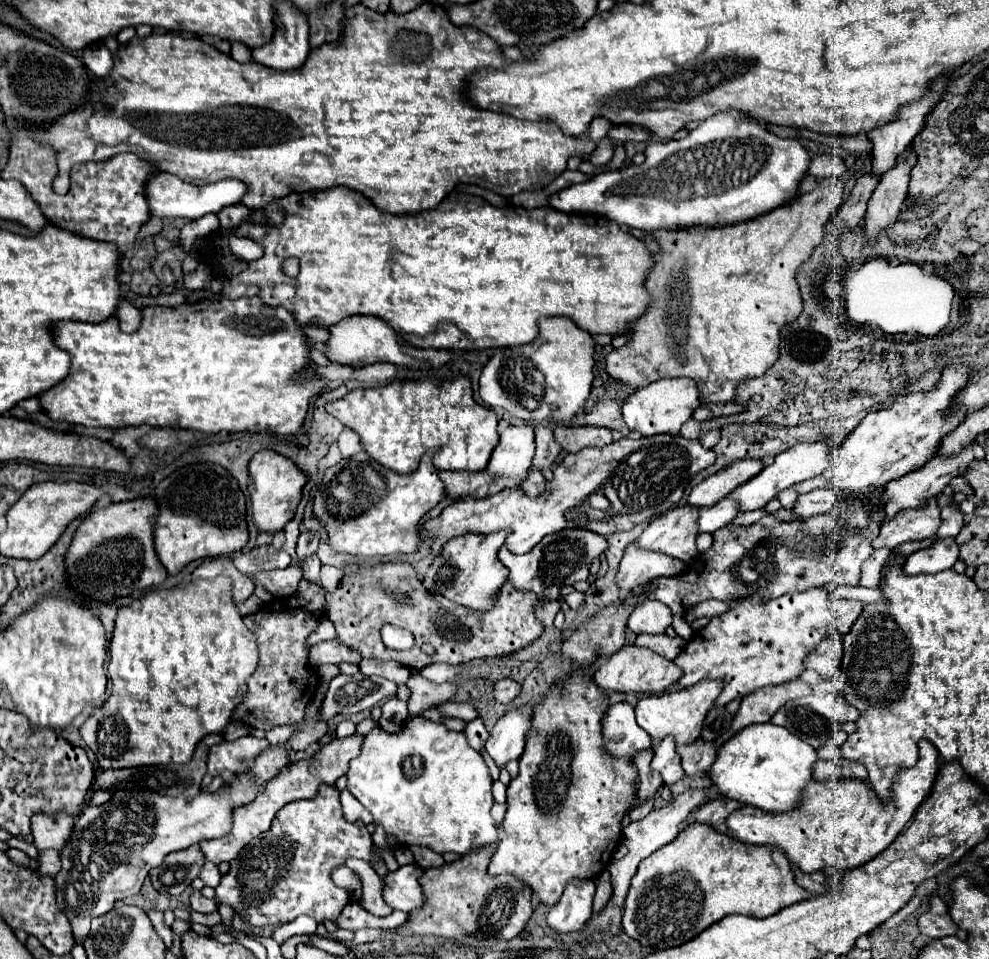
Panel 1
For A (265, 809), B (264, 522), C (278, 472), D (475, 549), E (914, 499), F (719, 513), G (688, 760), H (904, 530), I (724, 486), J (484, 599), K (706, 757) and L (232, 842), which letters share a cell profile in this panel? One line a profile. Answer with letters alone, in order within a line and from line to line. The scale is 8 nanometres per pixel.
A L
B C
D J
E
F
G K
H
I

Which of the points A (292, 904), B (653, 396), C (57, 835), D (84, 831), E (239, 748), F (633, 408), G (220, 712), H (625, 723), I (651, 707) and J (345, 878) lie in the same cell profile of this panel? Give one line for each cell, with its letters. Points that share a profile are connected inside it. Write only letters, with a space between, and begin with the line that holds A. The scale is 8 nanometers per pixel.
A
B F
C
D
E
G
H
I
J

